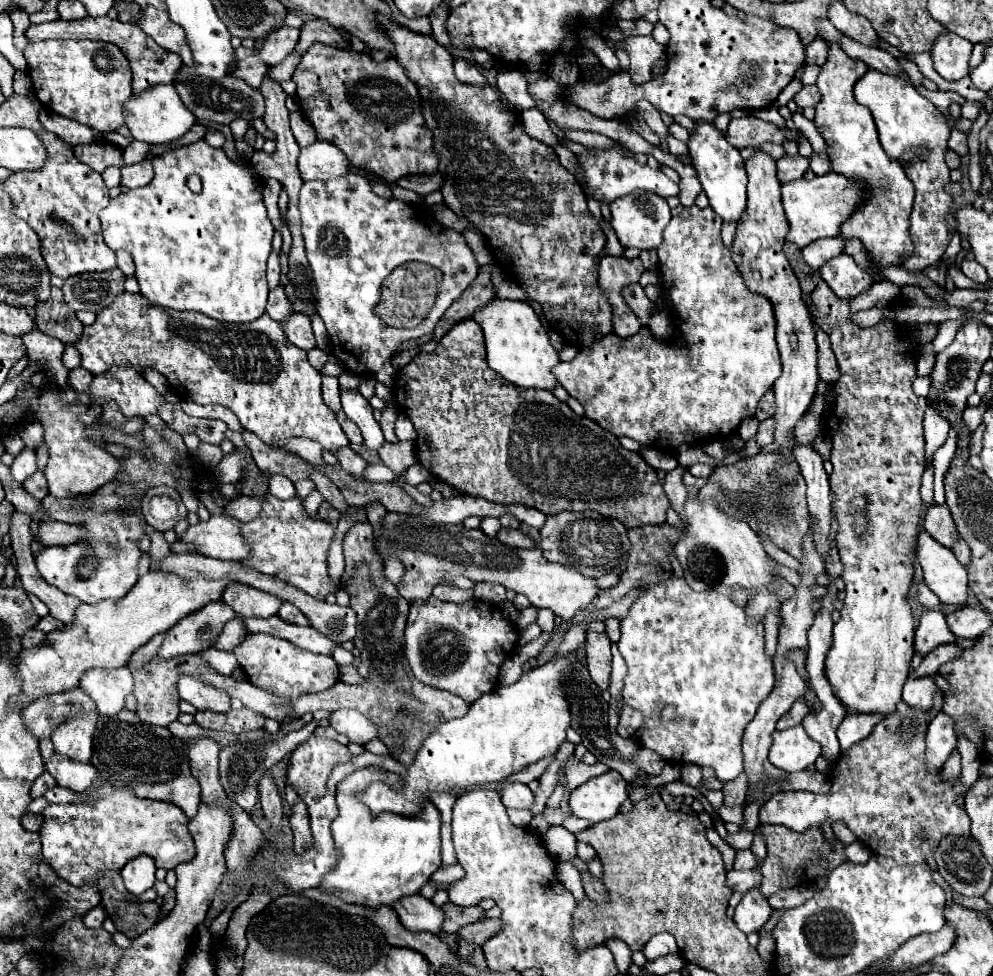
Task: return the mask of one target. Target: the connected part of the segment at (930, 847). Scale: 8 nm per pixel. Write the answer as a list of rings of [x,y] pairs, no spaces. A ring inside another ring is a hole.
[[[900,702],[900,708],[896,708],[888,720],[882,720],[866,740],[842,752],[836,766],[836,777],[826,794],[778,792],[760,808],[760,824],[782,824],[794,832],[806,832],[812,826],[820,828],[824,822],[844,822],[856,838],[876,854],[892,856],[898,864],[928,862],[942,836],[968,836],[970,820],[964,810],[962,782],[956,780],[956,784],[944,784],[940,774],[928,776],[928,772],[924,772],[926,720],[928,712],[912,712],[912,708]]]

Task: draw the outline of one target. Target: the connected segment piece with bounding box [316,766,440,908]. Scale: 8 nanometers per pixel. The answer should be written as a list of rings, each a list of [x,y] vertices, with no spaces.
[[[378,766],[356,770],[338,784],[338,816],[332,822],[338,862],[316,888],[346,904],[362,904],[368,908],[392,906],[404,896],[418,894],[440,868],[440,812],[436,806],[428,804],[424,816],[416,816],[416,820],[408,820],[408,816],[380,816],[376,820],[354,796],[374,780],[380,780]]]

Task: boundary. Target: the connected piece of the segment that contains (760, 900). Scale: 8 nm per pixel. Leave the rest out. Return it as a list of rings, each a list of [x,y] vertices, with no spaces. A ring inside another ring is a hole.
[[[754,888],[752,892],[746,892],[742,902],[736,906],[734,922],[744,934],[760,932],[760,928],[768,922],[770,914],[772,914],[772,908],[768,900],[760,894],[758,888]]]

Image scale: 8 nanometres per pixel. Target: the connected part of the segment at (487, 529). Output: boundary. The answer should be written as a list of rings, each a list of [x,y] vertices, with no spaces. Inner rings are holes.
[[[482,518],[482,524],[480,524],[480,530],[490,536],[490,538],[496,538],[496,532],[502,528],[500,520],[498,518]]]

